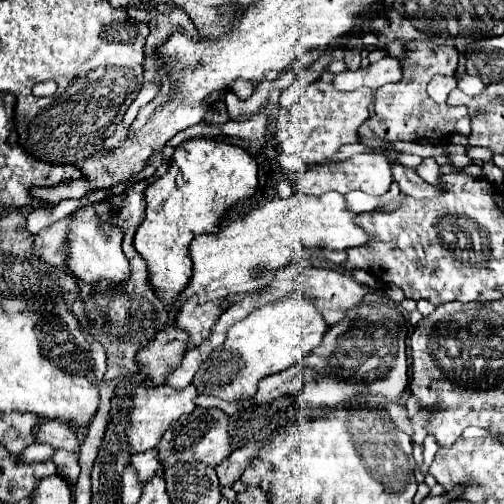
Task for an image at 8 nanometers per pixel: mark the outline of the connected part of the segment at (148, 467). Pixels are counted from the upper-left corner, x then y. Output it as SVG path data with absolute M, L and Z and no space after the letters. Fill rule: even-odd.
M155 448L149 450L149 452L143 452L143 454L135 454L129 464L135 468L137 480L139 480L141 486L147 484L153 478L153 474L157 472L157 468L161 468L161 462L157 458L157 450Z

